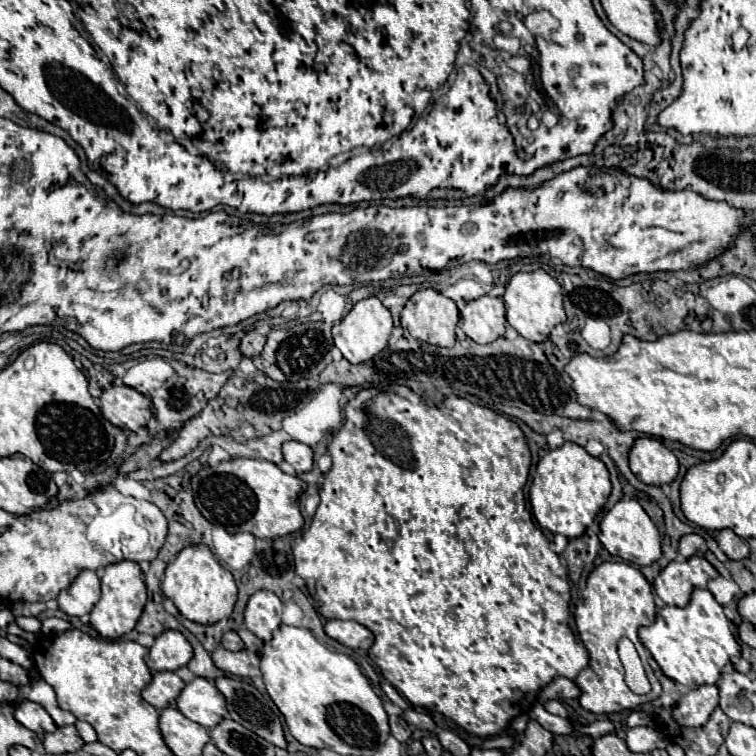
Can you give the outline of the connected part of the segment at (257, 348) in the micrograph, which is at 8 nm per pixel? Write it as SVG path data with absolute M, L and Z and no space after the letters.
M253 329L253 331L249 331L249 333L243 337L243 341L241 341L241 353L247 355L247 357L257 357L257 355L261 353L265 341L267 341L267 337Z

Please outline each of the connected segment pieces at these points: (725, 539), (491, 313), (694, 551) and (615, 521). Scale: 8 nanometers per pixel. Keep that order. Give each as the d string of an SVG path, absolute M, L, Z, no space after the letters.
M731 529L719 531L715 539L717 539L721 551L723 551L729 559L745 559L745 557L749 557L747 541L741 539L741 537L737 537Z
M483 295L465 305L459 321L475 343L491 343L505 335L505 305L499 297Z
M685 535L679 543L679 555L683 557L705 555L705 553L707 553L707 543L701 535Z
M621 499L619 503L615 503L605 513L605 517L601 519L599 541L603 543L603 547L611 555L621 557L627 563L651 565L651 563L655 563L661 557L661 537L659 537L659 531L657 531L657 527L649 519L649 515L643 511L643 507L635 499Z

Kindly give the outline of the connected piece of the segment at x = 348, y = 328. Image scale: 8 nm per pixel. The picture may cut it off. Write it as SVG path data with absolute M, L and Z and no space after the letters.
M367 297L357 301L353 309L347 313L347 317L333 327L333 341L335 341L335 347L343 353L343 357L349 363L363 363L373 359L379 351L387 347L391 329L393 329L393 319L389 309L377 297Z

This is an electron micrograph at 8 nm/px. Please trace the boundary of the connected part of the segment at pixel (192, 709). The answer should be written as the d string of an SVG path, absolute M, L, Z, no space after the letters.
M195 677L185 685L177 697L177 707L187 719L203 725L205 729L215 727L221 719L227 717L223 693L203 677Z

